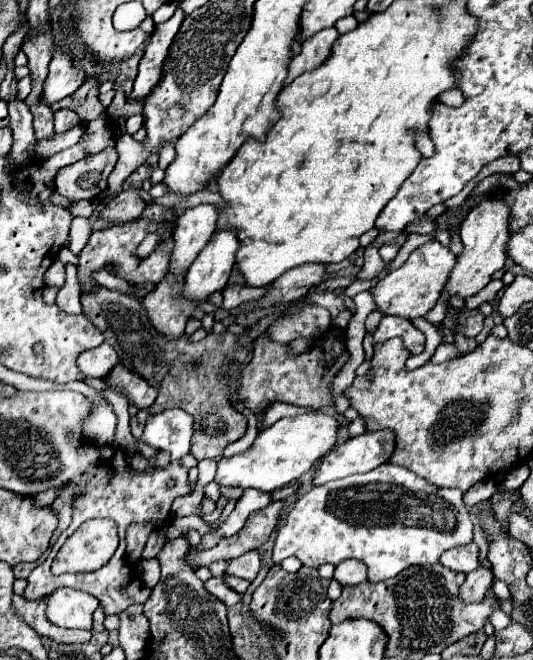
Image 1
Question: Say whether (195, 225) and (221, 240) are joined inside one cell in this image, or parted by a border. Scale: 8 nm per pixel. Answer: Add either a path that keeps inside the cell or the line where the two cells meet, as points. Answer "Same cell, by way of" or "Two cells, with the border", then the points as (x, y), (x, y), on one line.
Two cells, with the border (186, 271), (217, 229)

